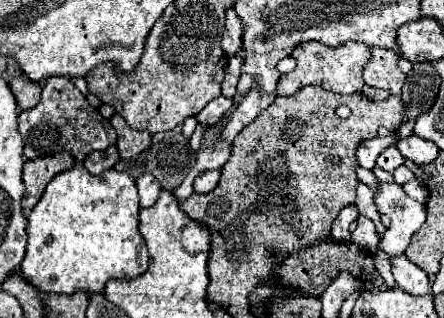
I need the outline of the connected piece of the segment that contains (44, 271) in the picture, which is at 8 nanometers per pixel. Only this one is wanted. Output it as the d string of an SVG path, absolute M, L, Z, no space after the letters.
M75 165L73 169L67 169L67 171L55 175L49 181L49 185L45 187L43 199L33 207L33 211L27 217L27 253L25 253L25 259L21 263L21 275L33 287L37 287L39 291L45 291L45 293L73 293L77 289L87 291L87 293L103 291L103 287L105 287L105 283L109 279L133 279L133 277L139 277L139 275L143 275L147 271L147 265L149 265L149 251L147 251L143 235L139 233L139 195L137 195L137 185L135 185L135 179L129 173L125 173L125 171L107 169L105 173L91 175L83 165Z

